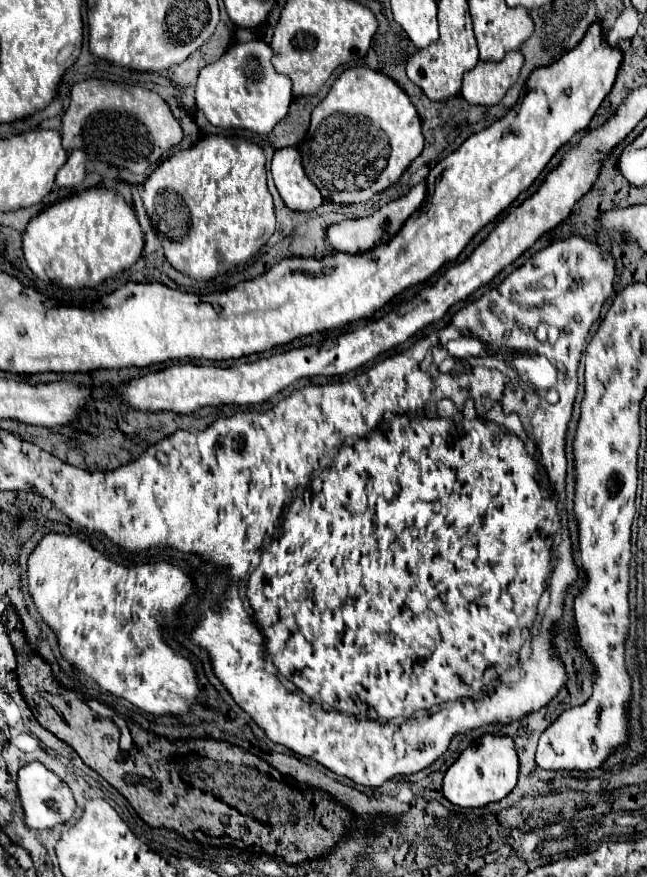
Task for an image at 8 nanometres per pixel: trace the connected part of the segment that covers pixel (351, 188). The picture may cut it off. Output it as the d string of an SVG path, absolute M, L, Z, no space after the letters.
M367 65L349 67L335 79L327 97L313 109L311 127L303 143L299 145L305 173L313 181L313 185L321 191L323 199L345 205L363 203L371 199L375 193L397 183L403 171L421 153L421 149L423 149L423 133L415 105L397 83L393 83L383 73L369 69Z

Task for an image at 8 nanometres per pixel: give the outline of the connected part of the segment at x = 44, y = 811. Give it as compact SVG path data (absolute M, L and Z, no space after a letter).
M33 761L19 769L17 787L19 787L19 797L25 809L25 825L31 829L47 829L59 823L67 823L75 813L77 803L73 799L69 785L39 761Z

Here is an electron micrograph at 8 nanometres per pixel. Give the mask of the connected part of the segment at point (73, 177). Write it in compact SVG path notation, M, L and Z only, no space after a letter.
M75 149L69 153L67 163L57 171L57 187L75 187L81 185L85 179L87 171L85 171L85 151Z

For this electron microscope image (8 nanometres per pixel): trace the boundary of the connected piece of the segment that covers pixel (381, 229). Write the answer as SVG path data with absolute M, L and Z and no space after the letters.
M423 179L417 185L413 185L407 195L403 195L403 197L399 197L395 201L385 203L373 215L363 217L363 219L351 219L351 221L343 221L343 223L331 225L327 229L327 237L329 237L329 243L333 245L333 251L361 253L365 249L371 249L373 245L379 245L379 243L389 241L389 237L393 237L397 233L397 229L407 221L407 217L411 217L417 211L417 207L421 207L421 203L425 199L425 191L427 191L427 181Z

